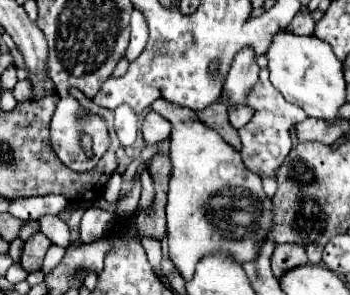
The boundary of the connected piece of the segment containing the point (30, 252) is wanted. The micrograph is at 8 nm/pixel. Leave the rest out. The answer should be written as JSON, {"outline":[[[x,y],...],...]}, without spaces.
{"outline":[[[43,233],[31,235],[31,237],[25,241],[25,249],[23,249],[23,255],[21,255],[21,267],[23,267],[27,273],[39,271],[41,265],[43,265],[43,257],[45,257],[45,253],[47,253],[47,249],[49,249],[51,245],[53,245],[53,243],[49,243],[49,239],[47,239]]]}

